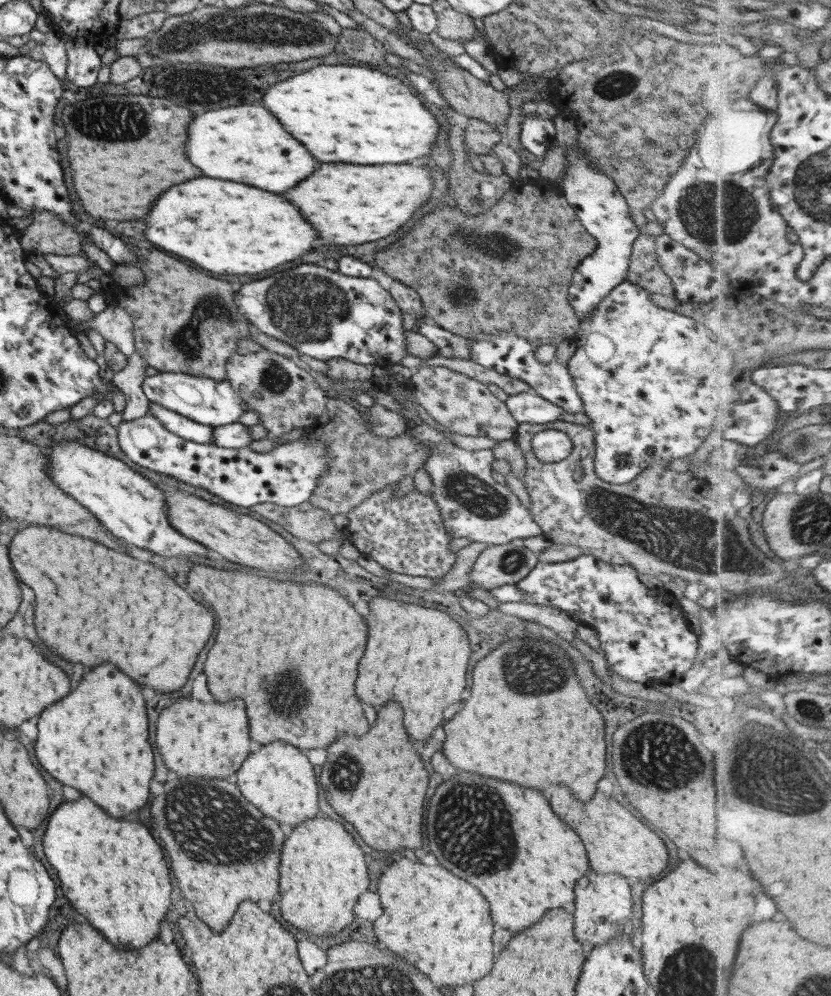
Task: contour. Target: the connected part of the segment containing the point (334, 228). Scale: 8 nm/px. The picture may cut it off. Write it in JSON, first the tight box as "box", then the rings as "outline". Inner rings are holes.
{"box":[284,162,432,244],"outline":[[[330,162],[320,164],[312,178],[306,178],[298,186],[290,188],[288,192],[284,192],[284,196],[300,208],[300,212],[306,216],[308,222],[312,222],[322,238],[332,240],[332,244],[362,244],[386,238],[402,228],[402,224],[408,224],[408,220],[412,220],[412,216],[418,212],[418,206],[422,208],[426,204],[432,188],[432,174],[422,166],[346,166],[340,162]]]}

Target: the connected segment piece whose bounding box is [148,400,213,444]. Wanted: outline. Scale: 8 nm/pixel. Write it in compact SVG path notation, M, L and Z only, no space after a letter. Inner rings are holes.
M149 400L149 414L174 434L200 444L213 444L213 427L200 424Z

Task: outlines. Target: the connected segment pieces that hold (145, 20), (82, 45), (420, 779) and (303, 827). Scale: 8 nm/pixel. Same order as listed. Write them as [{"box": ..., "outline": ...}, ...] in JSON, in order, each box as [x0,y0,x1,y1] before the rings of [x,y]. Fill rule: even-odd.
[{"box":[113,11,167,40],"outline":[[[152,11],[131,19],[120,19],[113,40],[144,38],[158,30],[167,19],[165,11]]]},{"box":[66,39,101,88],"outline":[[[66,39],[66,79],[76,87],[91,88],[97,83],[98,73],[101,69],[101,58],[95,52],[92,41],[81,39]]]},{"box":[320,702,428,852],"outline":[[[390,702],[378,712],[376,724],[364,738],[342,736],[328,746],[328,760],[322,770],[320,784],[328,804],[342,818],[350,818],[346,822],[354,826],[370,848],[396,852],[400,848],[414,850],[422,846],[422,812],[428,772],[416,756],[414,746],[408,742],[398,702]]]},{"box":[280,814,368,936],"outline":[[[319,814],[287,831],[280,862],[280,912],[292,926],[318,928],[304,930],[318,936],[339,934],[352,924],[354,904],[368,886],[364,854],[340,818]]]}]

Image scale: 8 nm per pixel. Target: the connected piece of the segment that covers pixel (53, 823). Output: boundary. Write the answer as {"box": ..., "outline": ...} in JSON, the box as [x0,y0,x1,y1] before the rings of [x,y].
{"box":[44,798,172,950],"outline":[[[80,798],[78,802],[66,802],[58,806],[58,810],[52,814],[44,834],[44,854],[58,870],[64,896],[84,918],[88,918],[88,922],[92,922],[92,926],[96,926],[96,930],[108,938],[108,942],[132,950],[148,946],[160,934],[160,922],[172,904],[170,868],[148,828],[138,822],[116,820],[90,798]]]}

